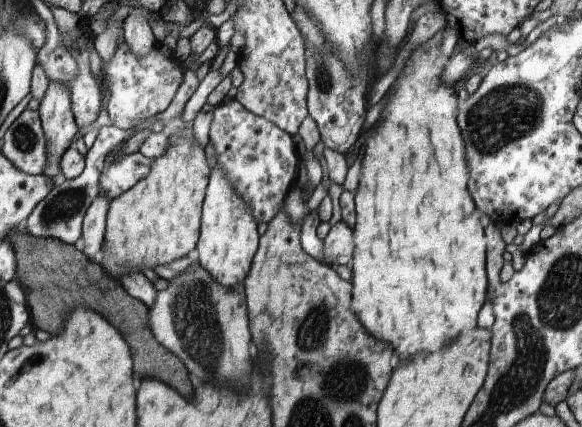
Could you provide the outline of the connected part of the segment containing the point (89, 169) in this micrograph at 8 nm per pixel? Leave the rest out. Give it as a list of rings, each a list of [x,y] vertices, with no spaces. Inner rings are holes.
[[[104,126],[100,128],[94,144],[88,150],[84,157],[83,172],[74,179],[59,179],[53,190],[37,204],[37,208],[27,218],[26,229],[39,238],[59,239],[65,243],[74,244],[82,233],[82,224],[87,209],[98,197],[100,192],[100,176],[105,166],[105,158],[108,152],[113,152],[121,143],[124,143],[131,137],[132,129],[123,130],[113,126]]]

